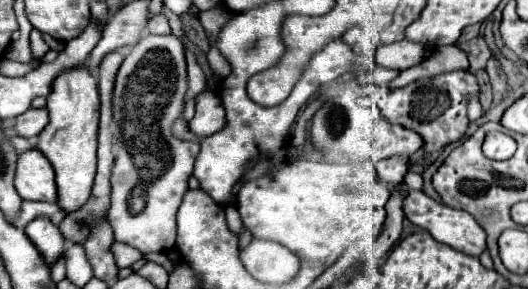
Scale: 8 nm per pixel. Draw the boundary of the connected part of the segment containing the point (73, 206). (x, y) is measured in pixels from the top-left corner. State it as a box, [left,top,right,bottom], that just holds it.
[38,64,100,214]

